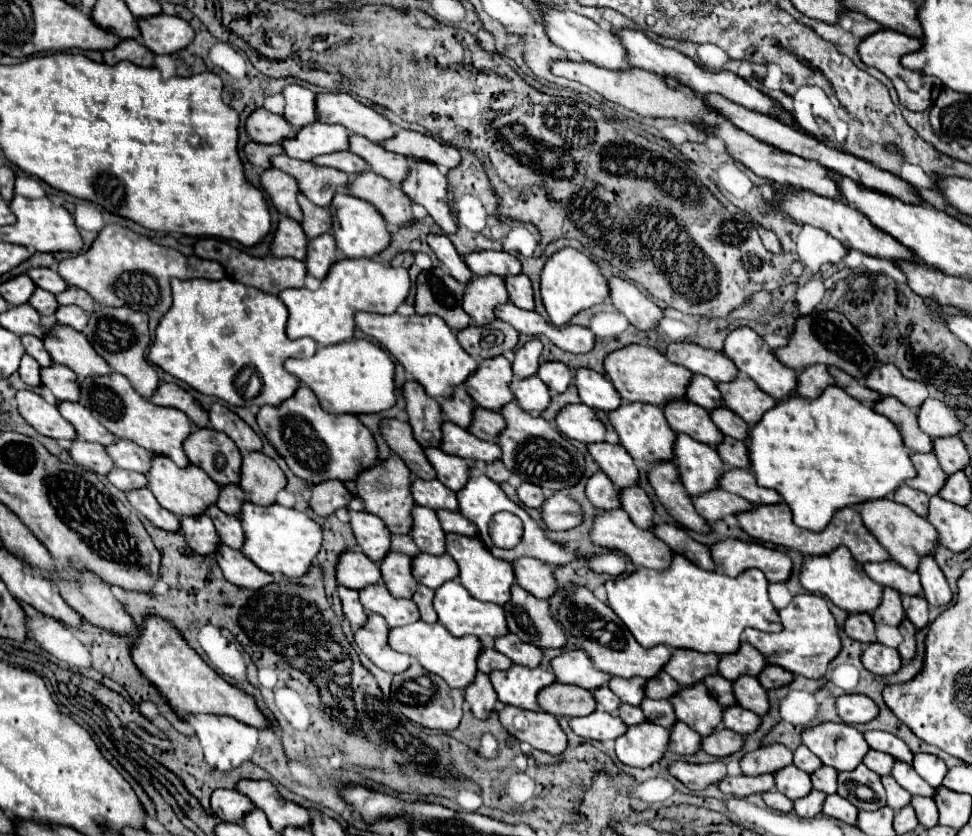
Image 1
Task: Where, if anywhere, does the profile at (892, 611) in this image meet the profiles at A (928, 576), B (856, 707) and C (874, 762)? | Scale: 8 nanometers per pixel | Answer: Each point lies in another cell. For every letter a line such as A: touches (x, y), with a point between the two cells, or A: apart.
A: apart
B: apart
C: apart

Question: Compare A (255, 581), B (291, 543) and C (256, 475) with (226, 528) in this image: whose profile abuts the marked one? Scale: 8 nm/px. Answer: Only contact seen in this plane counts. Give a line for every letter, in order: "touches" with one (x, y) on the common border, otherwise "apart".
A: touches (229, 546)
B: touches (244, 533)
C: apart

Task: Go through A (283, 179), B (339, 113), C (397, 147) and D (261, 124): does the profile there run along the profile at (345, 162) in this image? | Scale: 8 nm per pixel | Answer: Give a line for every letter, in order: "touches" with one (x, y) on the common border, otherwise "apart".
A: apart
B: apart
C: apart
D: apart

